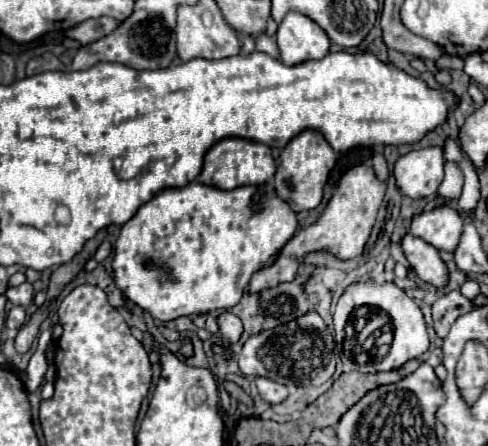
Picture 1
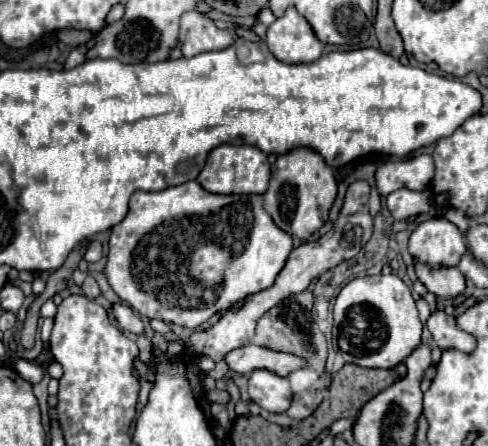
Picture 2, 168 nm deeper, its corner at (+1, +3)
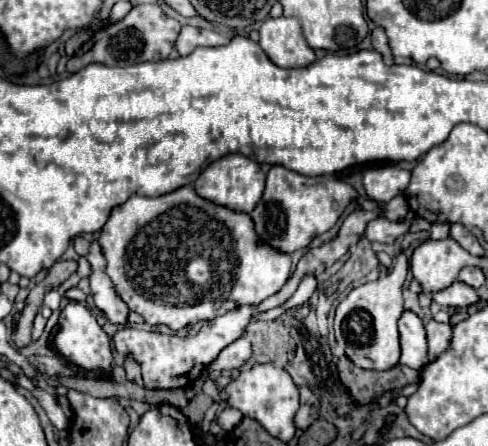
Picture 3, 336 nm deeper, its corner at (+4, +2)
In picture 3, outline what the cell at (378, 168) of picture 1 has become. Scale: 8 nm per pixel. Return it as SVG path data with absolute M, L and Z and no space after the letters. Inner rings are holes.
M408 209L408 215L404 221L390 221L384 215L378 215L376 219L372 219L366 227L366 237L370 241L380 241L380 243L390 243L388 239L396 239L400 235L404 235L410 225L416 221L418 217Z

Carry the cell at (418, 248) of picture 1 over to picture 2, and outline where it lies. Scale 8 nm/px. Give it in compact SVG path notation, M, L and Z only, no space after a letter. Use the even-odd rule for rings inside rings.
M415 262L415 270L417 270L417 278L437 298L451 298L453 300L465 292L465 278L457 268L431 270L429 266Z

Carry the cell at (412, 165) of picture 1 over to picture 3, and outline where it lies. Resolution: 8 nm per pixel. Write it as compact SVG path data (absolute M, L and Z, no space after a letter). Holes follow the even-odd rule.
M394 165L372 167L364 173L364 189L374 201L390 201L402 195L410 183L410 171L396 169Z

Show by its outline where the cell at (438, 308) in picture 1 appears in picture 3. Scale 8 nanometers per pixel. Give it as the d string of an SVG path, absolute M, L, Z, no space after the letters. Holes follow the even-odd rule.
M430 319L426 323L426 335L428 335L428 359L434 361L436 357L440 357L452 341L453 327L450 323L440 323Z

